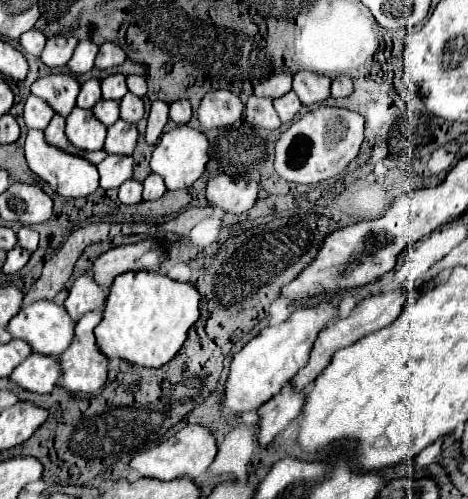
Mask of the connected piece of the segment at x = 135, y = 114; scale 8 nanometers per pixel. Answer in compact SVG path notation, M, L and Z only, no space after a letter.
M127 93L123 99L121 99L121 119L129 121L129 123L137 123L141 117L143 117L145 109L143 109L143 99L133 95L133 93Z

